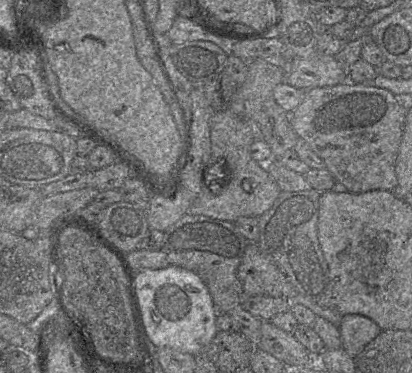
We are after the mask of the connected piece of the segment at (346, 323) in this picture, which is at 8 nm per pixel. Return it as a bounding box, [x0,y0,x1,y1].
[338,314,381,357]

